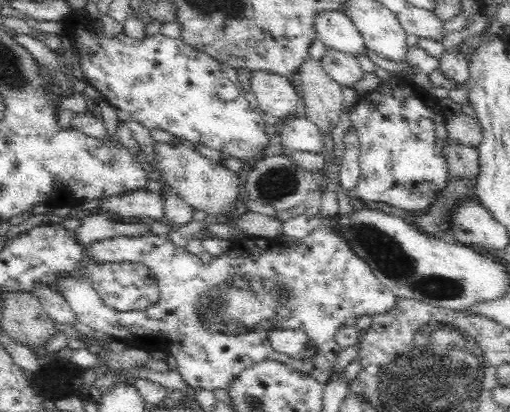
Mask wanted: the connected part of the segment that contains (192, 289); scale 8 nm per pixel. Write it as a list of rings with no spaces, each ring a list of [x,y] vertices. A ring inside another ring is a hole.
[[[324,217],[321,224],[307,237],[297,239],[291,247],[284,245],[276,238],[243,237],[240,240],[231,240],[229,251],[214,257],[211,263],[201,262],[183,247],[177,247],[165,235],[157,235],[151,230],[143,235],[116,235],[101,241],[94,241],[83,247],[83,257],[79,265],[71,272],[57,274],[55,287],[63,294],[66,302],[74,313],[74,319],[111,335],[113,339],[120,340],[129,348],[143,349],[152,353],[154,350],[171,353],[177,361],[177,373],[186,387],[194,391],[229,391],[233,381],[237,380],[239,373],[251,369],[253,365],[277,359],[292,367],[295,371],[309,374],[319,383],[325,384],[334,369],[337,355],[343,349],[335,342],[335,333],[345,326],[349,317],[365,317],[393,311],[397,307],[397,296],[373,275],[371,269],[363,264],[349,249],[347,242],[341,239],[332,229],[331,217]],[[227,255],[237,257],[237,271],[243,273],[249,269],[251,275],[267,277],[267,301],[263,301],[263,289],[251,289],[247,282],[235,279],[231,273],[231,265],[227,265]],[[101,263],[135,263],[148,267],[158,283],[158,300],[142,309],[120,312],[113,309],[99,296],[94,288],[94,281],[87,273],[87,267],[101,265]],[[277,329],[299,329],[319,344],[319,355],[307,361],[297,361],[287,355],[274,351],[269,341],[269,333]]]

